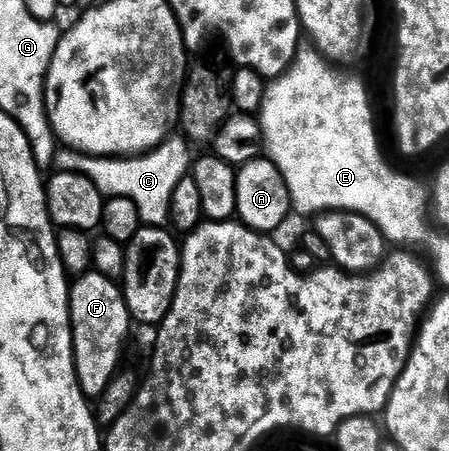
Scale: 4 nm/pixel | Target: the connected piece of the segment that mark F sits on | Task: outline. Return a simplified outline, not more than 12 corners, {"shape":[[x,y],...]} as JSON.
{"shape":[[114,278],[69,287],[77,385],[109,389],[131,318]]}

